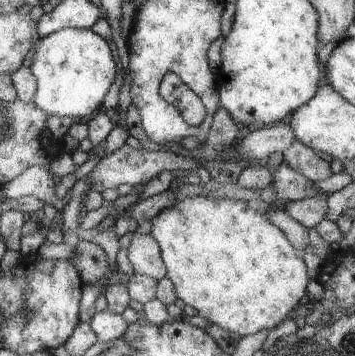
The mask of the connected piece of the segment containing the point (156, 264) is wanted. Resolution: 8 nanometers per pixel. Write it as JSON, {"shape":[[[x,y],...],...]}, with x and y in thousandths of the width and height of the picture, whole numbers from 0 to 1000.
{"shape":[[[377,649],[361,691],[361,730],[383,770],[456,787],[473,775],[473,750],[454,722],[454,694],[420,657],[392,657]]]}

